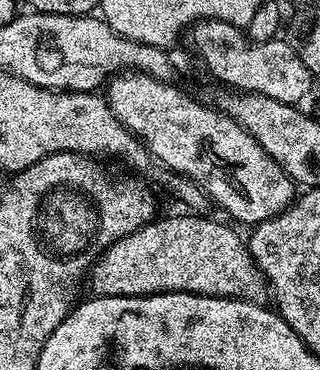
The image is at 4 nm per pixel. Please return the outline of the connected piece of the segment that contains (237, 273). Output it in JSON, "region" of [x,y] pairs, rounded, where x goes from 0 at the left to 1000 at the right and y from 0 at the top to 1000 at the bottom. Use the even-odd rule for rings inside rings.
{"region":[[[575,578],[588,584],[525,584],[516,595],[503,589],[478,592],[472,605],[450,605],[419,632],[381,643],[369,654],[347,659],[325,689],[288,716],[281,727],[281,759],[288,757],[288,800],[481,800],[494,789],[603,789],[613,800],[706,800],[741,811],[781,811],[791,816],[822,814],[831,800],[831,759],[813,741],[800,711],[788,705],[788,689],[775,684],[772,657],[725,616],[709,616],[700,605],[684,605],[675,595],[647,595],[653,586],[638,578]]]}

